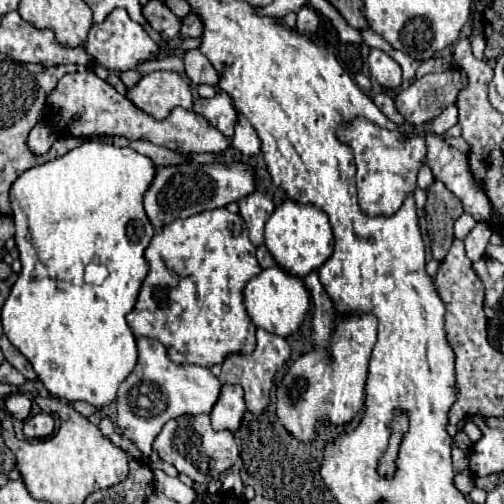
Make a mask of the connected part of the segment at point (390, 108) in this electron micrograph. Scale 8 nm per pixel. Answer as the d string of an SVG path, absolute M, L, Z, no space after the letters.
M374 94L374 96L372 96L372 102L380 108L380 112L382 112L386 118L390 118L392 122L396 122L398 126L404 124L404 118L398 114L398 110L394 108L394 100L392 100L388 94Z

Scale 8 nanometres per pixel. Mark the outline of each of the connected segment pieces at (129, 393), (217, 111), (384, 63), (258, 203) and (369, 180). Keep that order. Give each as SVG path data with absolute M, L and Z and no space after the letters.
M138 338L138 364L134 372L120 384L116 408L122 436L136 442L142 454L152 452L152 442L162 426L182 414L208 414L218 400L220 380L204 366L176 364L168 356L168 348L154 338Z
M218 92L214 98L210 100L202 100L198 98L194 102L194 112L198 112L200 116L204 116L214 128L218 128L224 136L232 138L234 134L234 124L236 124L236 110L232 106L232 98L226 92Z
M370 50L368 66L372 78L378 80L378 84L382 84L384 88L398 88L402 84L402 70L386 52Z
M252 192L250 196L242 198L238 206L240 206L240 216L244 218L250 230L252 244L260 246L264 242L264 224L274 212L274 202L262 192Z
M356 118L338 128L338 140L352 146L358 170L358 204L368 216L394 216L402 208L408 194L416 190L416 178L426 162L426 142L420 134L402 134L396 130L382 130L376 124Z

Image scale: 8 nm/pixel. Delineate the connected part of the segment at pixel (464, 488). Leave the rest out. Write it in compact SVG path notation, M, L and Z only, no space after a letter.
M466 468L466 472L456 472L454 476L454 486L464 494L468 496L468 492L474 488L474 474Z

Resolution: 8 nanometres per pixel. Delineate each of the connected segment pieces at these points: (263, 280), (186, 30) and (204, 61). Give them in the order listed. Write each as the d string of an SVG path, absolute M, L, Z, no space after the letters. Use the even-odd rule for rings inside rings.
M272 266L256 274L244 288L244 306L254 322L256 328L268 330L278 336L288 336L298 330L302 324L308 308L310 308L310 296L308 290L304 288L304 282L296 276L288 276L282 268Z
M190 12L190 16L182 18L180 36L182 38L200 38L202 36L202 22L200 22L200 18L196 14Z
M188 50L184 54L184 68L186 68L186 76L194 84L216 86L218 82L218 72L214 70L210 60L200 50Z

